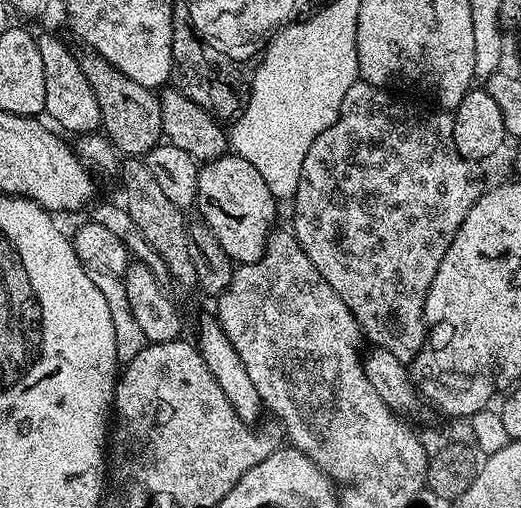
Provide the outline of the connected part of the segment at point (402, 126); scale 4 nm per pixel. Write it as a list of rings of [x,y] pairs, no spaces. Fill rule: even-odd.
[[[360,78],[353,86],[349,86],[345,93],[345,102],[341,102],[341,110],[337,122],[329,126],[309,146],[309,154],[305,154],[305,162],[301,162],[301,182],[297,182],[297,190],[293,197],[295,204],[295,225],[293,231],[297,242],[305,250],[309,262],[317,266],[317,270],[333,290],[337,290],[337,298],[349,306],[353,318],[357,318],[359,327],[363,329],[366,339],[376,348],[389,350],[393,358],[401,363],[410,365],[417,358],[421,346],[427,341],[428,321],[425,319],[425,298],[429,294],[429,286],[433,286],[433,278],[437,278],[441,258],[445,258],[445,250],[453,242],[457,230],[461,230],[461,222],[465,222],[465,214],[473,210],[477,198],[481,198],[485,191],[483,184],[483,172],[476,161],[465,158],[457,150],[453,142],[454,115],[447,110],[434,110],[430,112],[427,108],[418,108],[415,104],[406,104],[398,100],[386,88],[379,88],[375,84],[368,84]]]

